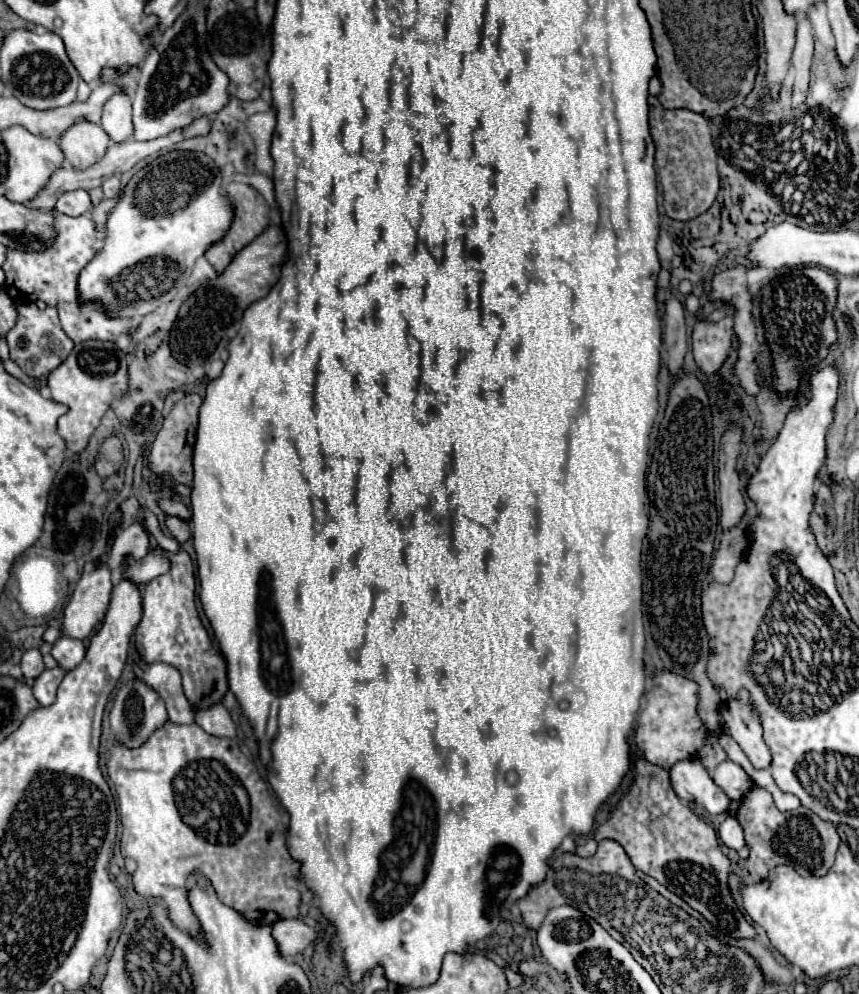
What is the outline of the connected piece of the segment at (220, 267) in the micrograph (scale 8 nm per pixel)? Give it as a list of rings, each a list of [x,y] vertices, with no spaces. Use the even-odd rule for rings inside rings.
[[[232,181],[232,183],[228,183],[228,185],[224,187],[224,193],[226,193],[226,197],[232,201],[234,219],[232,219],[232,225],[230,225],[230,229],[226,231],[226,235],[224,235],[220,241],[216,241],[212,247],[208,247],[208,251],[206,251],[206,259],[214,265],[214,269],[216,269],[218,273],[224,271],[226,265],[232,261],[232,257],[234,257],[242,247],[246,247],[254,237],[258,237],[258,235],[266,229],[266,225],[268,225],[268,221],[266,221],[268,205],[266,205],[266,201],[262,199],[262,195],[260,195],[254,187],[250,187],[250,185],[246,185],[246,183]]]

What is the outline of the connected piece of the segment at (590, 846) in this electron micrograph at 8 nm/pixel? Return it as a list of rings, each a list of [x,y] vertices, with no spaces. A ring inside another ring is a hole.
[[[584,835],[584,837],[580,837],[580,841],[576,841],[576,853],[580,857],[590,857],[590,855],[594,855],[596,845],[598,843],[590,835]]]

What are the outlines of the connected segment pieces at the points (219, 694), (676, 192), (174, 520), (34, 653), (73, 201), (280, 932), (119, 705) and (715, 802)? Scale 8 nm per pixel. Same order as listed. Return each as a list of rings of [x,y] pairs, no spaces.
[[[180,549],[178,553],[164,551],[164,555],[168,555],[172,567],[168,573],[152,579],[142,591],[142,619],[134,631],[136,649],[148,665],[158,661],[174,665],[182,673],[184,693],[194,709],[206,709],[222,701],[228,691],[226,661],[222,653],[212,647],[212,639],[200,621],[194,595],[194,567],[188,553]]]
[[[650,97],[650,131],[656,143],[656,167],[664,187],[666,215],[678,221],[690,221],[702,215],[716,199],[720,183],[716,169],[716,151],[708,119],[688,109],[668,111],[656,97]]]
[[[166,515],[164,525],[170,531],[170,535],[178,541],[178,545],[182,545],[190,539],[190,523],[188,521],[184,521],[180,517],[174,517],[174,515]]]
[[[28,649],[28,651],[22,655],[22,659],[20,659],[20,669],[22,669],[22,675],[24,675],[28,681],[36,679],[36,677],[42,673],[42,669],[44,669],[40,651],[38,651],[38,649]]]
[[[68,191],[64,195],[60,195],[60,199],[56,201],[56,211],[64,213],[64,215],[82,215],[92,207],[90,197],[86,191]]]
[[[280,919],[280,923],[274,923],[272,935],[278,941],[280,953],[290,957],[312,945],[318,933],[314,927],[304,925],[300,919]]]
[[[132,679],[124,683],[114,699],[112,699],[112,709],[110,709],[110,725],[116,735],[116,739],[128,747],[138,747],[142,745],[154,729],[158,729],[166,721],[166,705],[162,697],[158,695],[156,689],[146,685],[142,679]]]
[[[698,759],[676,763],[670,769],[670,779],[672,779],[672,787],[680,799],[684,799],[688,803],[696,803],[712,815],[726,811],[730,805],[730,799],[714,783],[708,769]]]

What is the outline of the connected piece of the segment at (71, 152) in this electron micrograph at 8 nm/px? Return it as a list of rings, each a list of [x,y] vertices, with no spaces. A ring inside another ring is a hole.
[[[88,121],[74,123],[68,131],[60,137],[60,149],[64,151],[64,161],[76,169],[84,169],[100,161],[110,145],[108,133]]]

